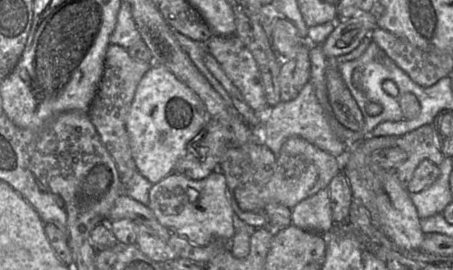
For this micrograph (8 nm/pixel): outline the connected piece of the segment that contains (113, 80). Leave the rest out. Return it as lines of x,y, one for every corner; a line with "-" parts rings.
109,44
106,50
102,78
89,108
90,120
101,142
115,162
122,185
127,183
138,171
130,149
126,118
137,85
151,66
152,62
135,60
129,56
125,48
116,44

